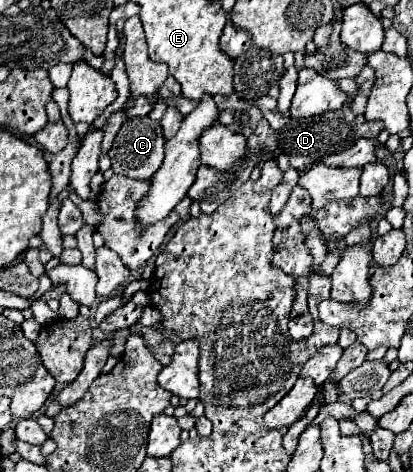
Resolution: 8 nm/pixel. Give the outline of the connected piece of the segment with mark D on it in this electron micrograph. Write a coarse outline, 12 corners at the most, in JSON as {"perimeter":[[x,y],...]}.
{"perimeter":[[345,104],[277,130],[297,172],[359,138],[377,138],[381,122]]}

